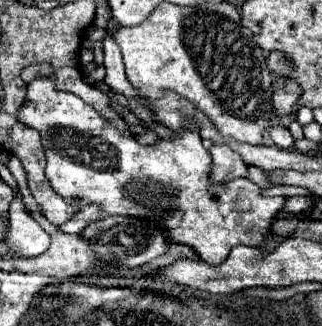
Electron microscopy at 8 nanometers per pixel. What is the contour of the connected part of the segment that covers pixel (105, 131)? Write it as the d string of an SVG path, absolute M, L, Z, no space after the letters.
M38 77L34 79L30 85L28 85L28 95L26 95L26 103L22 105L20 113L18 113L18 119L22 123L26 123L28 127L34 127L42 133L42 143L44 143L44 151L46 151L46 177L50 181L50 185L54 187L54 191L58 195L62 195L66 201L78 197L82 199L82 203L100 203L104 207L104 211L108 215L134 215L134 217L146 217L150 221L156 221L160 223L168 235L170 235L170 241L172 243L184 243L184 245L190 245L196 249L196 253L200 255L200 259L204 259L206 263L222 263L226 257L228 257L228 251L234 247L234 245L250 245L250 247L260 247L260 243L264 241L268 229L270 229L270 223L272 219L276 217L276 213L282 209L284 205L284 197L262 197L260 195L260 187L254 185L250 179L234 179L234 181L228 181L228 183L220 183L220 185L212 185L208 181L208 175L210 175L210 153L204 151L204 145L202 145L202 139L198 135L198 131L184 131L184 133L174 133L174 137L170 141L164 141L160 139L156 145L140 145L134 137L126 137L122 135L120 131L116 131L114 127L110 127L110 123L106 123L104 119L100 119L100 115L94 111L94 107L86 105L80 97L76 97L74 93L68 93L68 91L60 91L54 87L54 83L48 79L48 77Z

